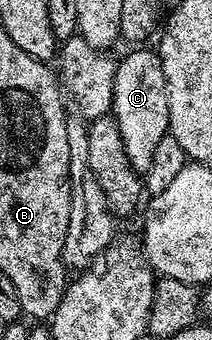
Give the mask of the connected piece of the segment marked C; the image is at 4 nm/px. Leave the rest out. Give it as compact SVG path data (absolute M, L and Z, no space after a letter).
M133 49L130 55L120 56L115 85L113 86L112 116L123 133L123 145L127 145L127 157L138 173L151 169L155 148L169 134L169 102L167 81L163 73L161 56L156 50Z

